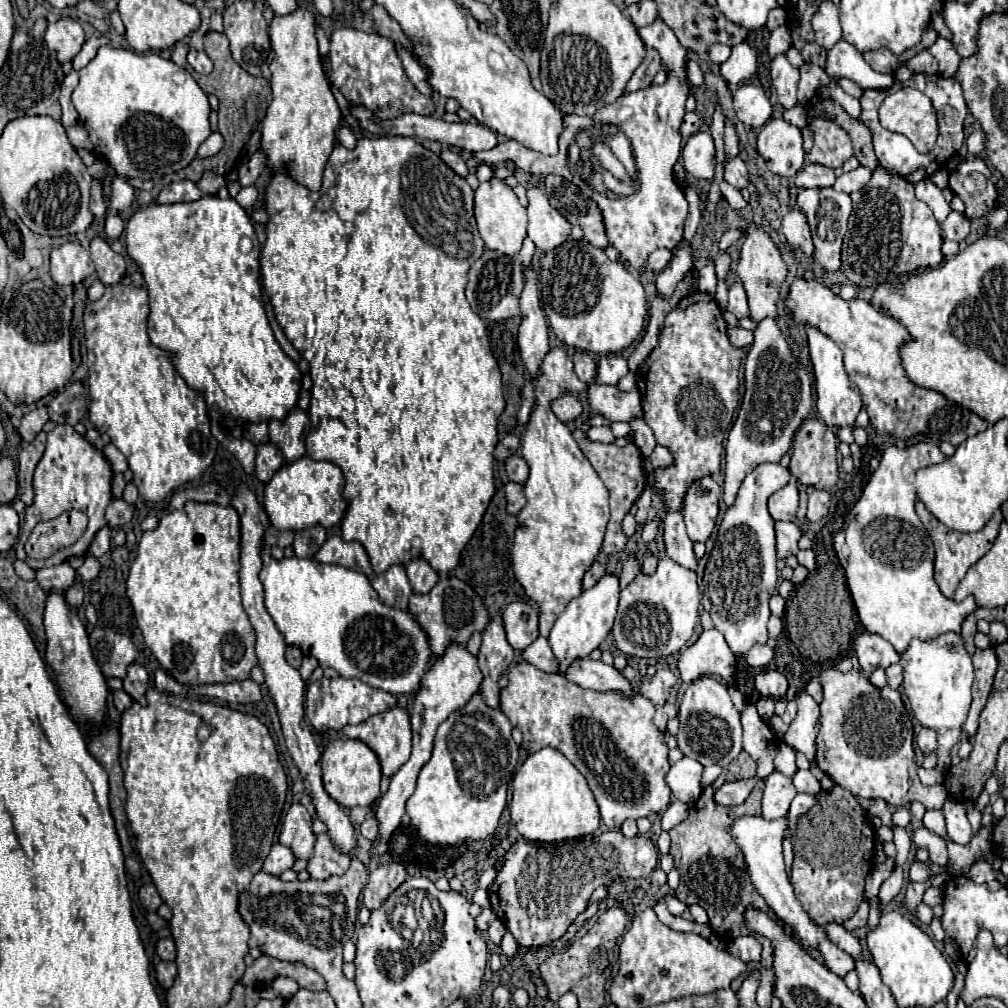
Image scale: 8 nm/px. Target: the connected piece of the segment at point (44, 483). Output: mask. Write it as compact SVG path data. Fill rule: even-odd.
M56 426L50 434L48 434L48 444L46 444L46 452L40 458L36 472L34 472L34 502L32 506L26 508L26 516L24 516L24 524L20 530L20 540L16 544L16 556L24 562L28 562L34 570L46 568L46 566L54 566L64 562L70 556L82 556L88 550L88 544L92 542L94 534L106 524L104 520L104 510L108 506L108 502L112 500L110 494L110 480L112 480L112 468L106 462L104 454L94 448L84 436L80 436L72 426ZM66 510L82 510L88 516L88 528L82 534L82 538L68 548L62 548L60 552L52 554L46 560L34 560L28 558L24 552L24 544L32 532L32 528L42 522L42 520L52 520L56 516L60 516Z

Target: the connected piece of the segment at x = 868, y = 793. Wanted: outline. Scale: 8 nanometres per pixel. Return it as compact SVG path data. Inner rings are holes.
M826 668L820 670L818 680L824 690L820 702L820 732L816 738L818 768L840 788L864 800L882 798L892 806L920 800L928 810L942 808L946 790L924 786L916 774L916 754L912 748L914 730L902 694L890 686L882 690L876 688L860 670L840 672Z

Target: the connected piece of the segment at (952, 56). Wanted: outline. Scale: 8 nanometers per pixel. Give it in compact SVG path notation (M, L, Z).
M938 36L938 40L934 42L934 46L930 48L930 52L934 54L934 58L938 60L938 64L940 64L940 74L944 76L944 78L952 78L954 74L956 74L956 70L958 70L958 66L960 66L960 56L958 56L958 52L954 50L954 46L952 46L952 42L950 40L944 40L942 36Z

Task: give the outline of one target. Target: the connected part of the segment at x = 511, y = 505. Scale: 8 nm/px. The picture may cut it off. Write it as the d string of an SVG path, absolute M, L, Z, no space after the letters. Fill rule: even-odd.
M508 482L506 484L506 500L508 500L508 512L516 516L526 506L524 486L516 484L516 482Z

